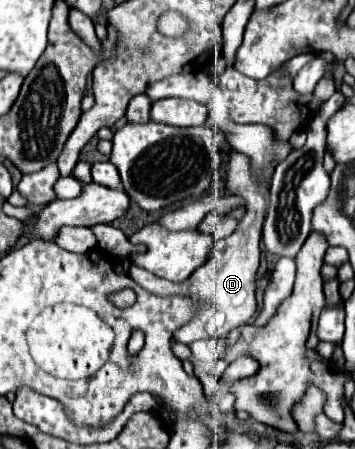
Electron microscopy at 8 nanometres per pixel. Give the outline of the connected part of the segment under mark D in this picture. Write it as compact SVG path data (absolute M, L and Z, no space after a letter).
M234 151L230 153L230 159L228 159L226 185L232 193L238 193L246 199L246 215L230 237L224 237L222 241L214 243L210 259L202 267L198 267L190 279L186 279L182 283L172 283L172 281L152 275L150 271L146 271L138 265L130 267L130 277L138 285L142 285L144 289L148 289L156 295L166 297L166 295L182 293L182 295L202 299L206 303L206 307L198 315L194 315L184 327L180 327L174 335L176 341L186 343L186 345L188 345L188 339L226 335L230 329L244 325L258 311L256 299L254 299L254 287L256 287L256 269L260 266L260 231L262 231L262 223L264 223L264 215L266 215L266 187L262 187L260 179L250 173L248 157L234 153Z

